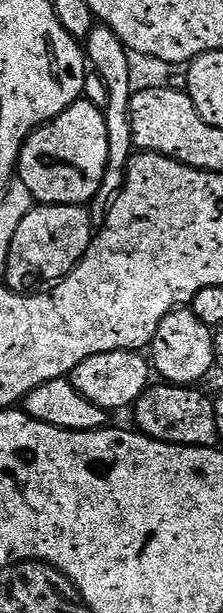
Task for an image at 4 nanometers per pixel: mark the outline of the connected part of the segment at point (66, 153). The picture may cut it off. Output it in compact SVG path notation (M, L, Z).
M80 98L60 116L35 129L24 142L17 165L17 180L29 186L29 194L39 204L87 206L101 190L108 162L109 130L105 130L103 109Z

